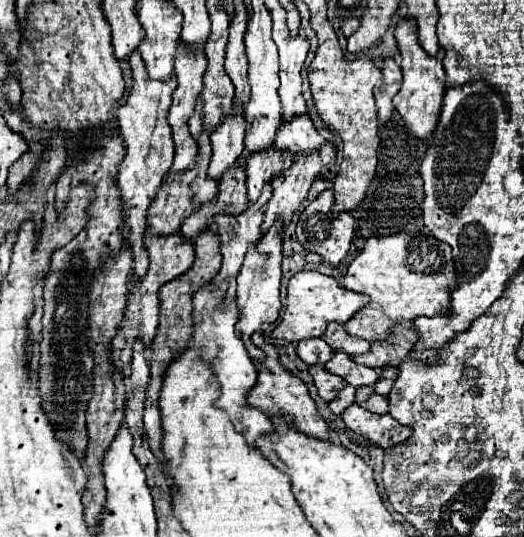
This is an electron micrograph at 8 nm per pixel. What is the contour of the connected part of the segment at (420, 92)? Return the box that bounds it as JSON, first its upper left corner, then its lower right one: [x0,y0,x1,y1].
[393,18,445,134]

